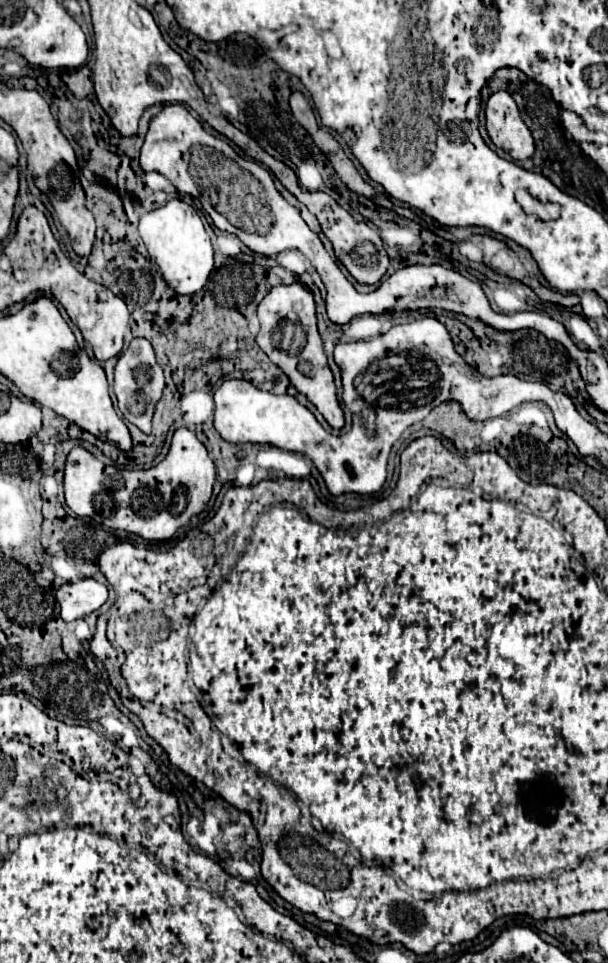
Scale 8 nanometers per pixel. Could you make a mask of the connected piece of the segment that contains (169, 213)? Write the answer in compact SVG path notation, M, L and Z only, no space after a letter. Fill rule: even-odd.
M171 199L167 205L145 213L139 221L139 235L173 291L179 295L193 295L203 289L214 270L214 249L201 217L191 205Z

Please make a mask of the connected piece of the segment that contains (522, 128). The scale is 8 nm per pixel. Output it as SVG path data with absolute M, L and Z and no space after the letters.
M497 91L489 97L485 117L485 127L495 147L509 153L515 161L533 157L535 145L531 131L523 123L521 113L507 91Z

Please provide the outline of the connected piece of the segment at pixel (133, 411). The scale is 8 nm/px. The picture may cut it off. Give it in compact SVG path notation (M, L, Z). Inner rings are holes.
M133 339L129 343L127 351L123 351L119 355L119 361L115 367L113 391L117 395L119 409L121 409L123 417L147 435L151 433L151 417L153 417L157 401L161 399L161 389L163 389L163 371L155 361L151 343L147 339Z

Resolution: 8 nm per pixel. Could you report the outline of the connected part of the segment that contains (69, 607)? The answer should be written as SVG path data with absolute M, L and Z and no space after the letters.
M81 579L59 587L57 601L63 621L75 621L99 609L107 601L107 587L95 579Z

